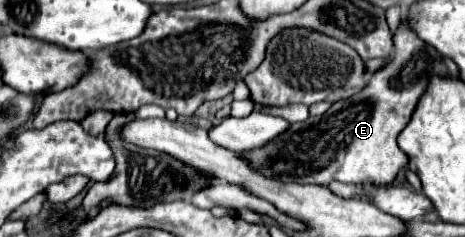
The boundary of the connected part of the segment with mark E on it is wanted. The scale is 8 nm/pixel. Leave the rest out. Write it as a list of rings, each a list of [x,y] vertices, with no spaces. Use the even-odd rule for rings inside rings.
[[[404,20],[394,34],[394,56],[372,74],[362,92],[336,102],[322,116],[292,124],[290,130],[272,142],[272,146],[252,150],[248,156],[256,168],[264,170],[264,174],[284,182],[326,186],[332,180],[348,184],[370,180],[374,184],[390,184],[398,170],[408,164],[408,156],[402,154],[396,138],[410,122],[432,76],[448,76],[444,56],[432,46],[426,46],[410,22]]]

